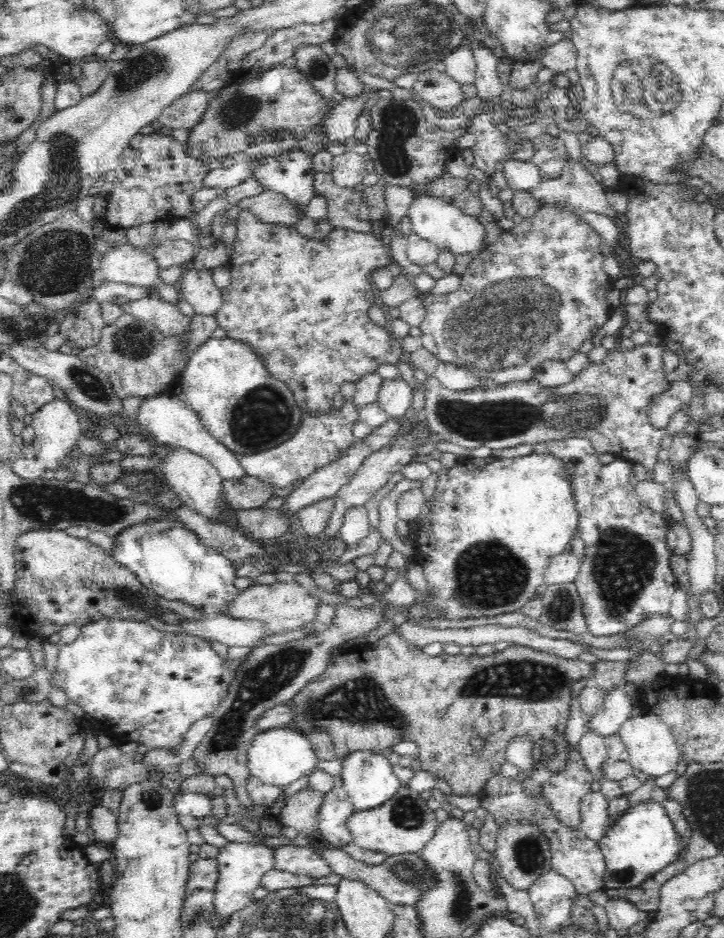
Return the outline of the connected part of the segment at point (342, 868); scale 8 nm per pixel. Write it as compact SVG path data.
M320 844L319 847L316 852L330 864L334 874L338 874L342 879L366 884L366 887L371 887L379 892L380 896L388 900L391 905L418 904L422 900L424 892L430 890L435 884L439 884L439 881L435 880L435 876L433 876L433 870L427 866L420 853L388 856L382 864L369 866L354 860L350 857L350 854L340 848L332 848L325 844Z

